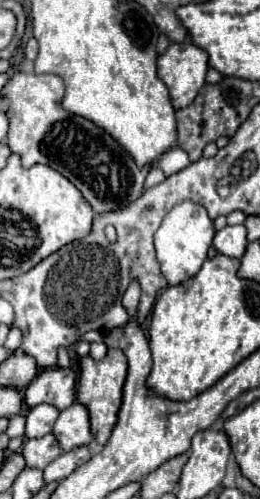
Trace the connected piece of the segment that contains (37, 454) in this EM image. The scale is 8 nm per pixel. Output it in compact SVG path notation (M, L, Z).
M54 435L38 437L38 439L26 439L22 445L22 455L26 459L26 467L32 469L44 469L48 463L52 463L62 451L58 451L58 443L54 443Z

